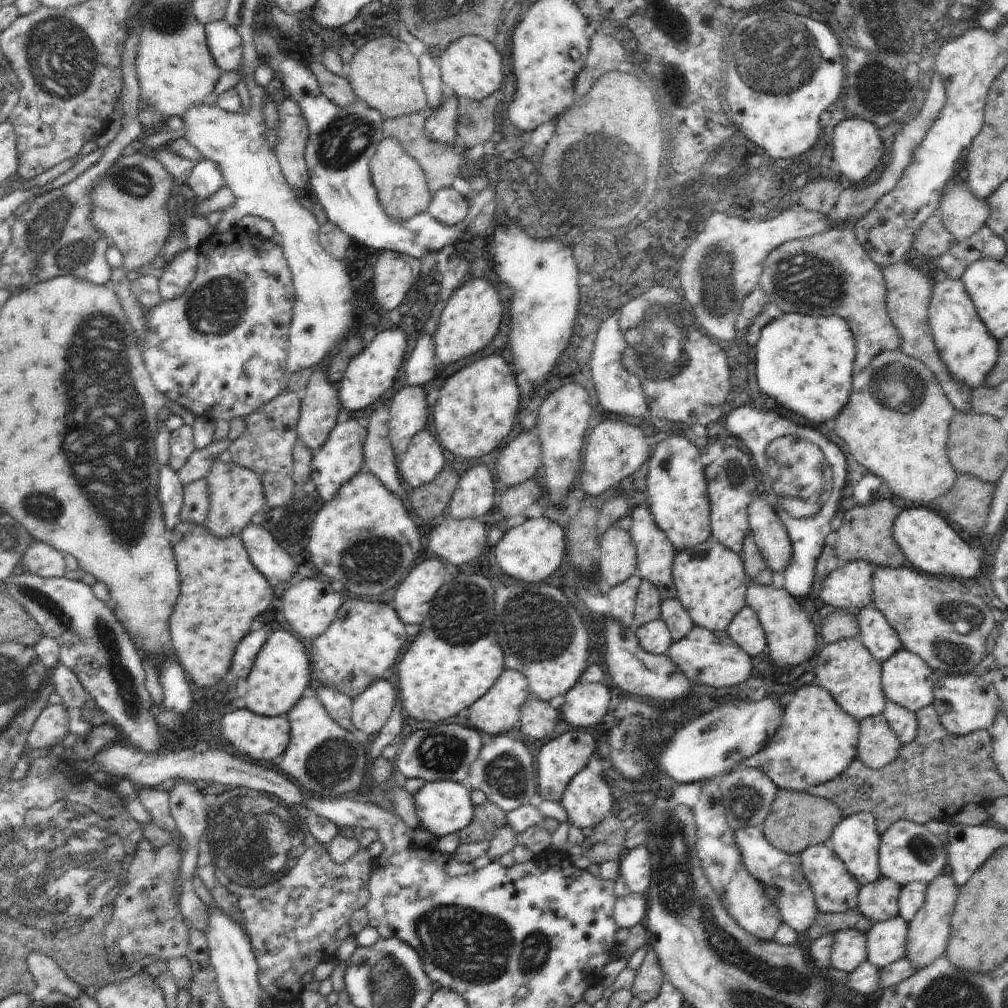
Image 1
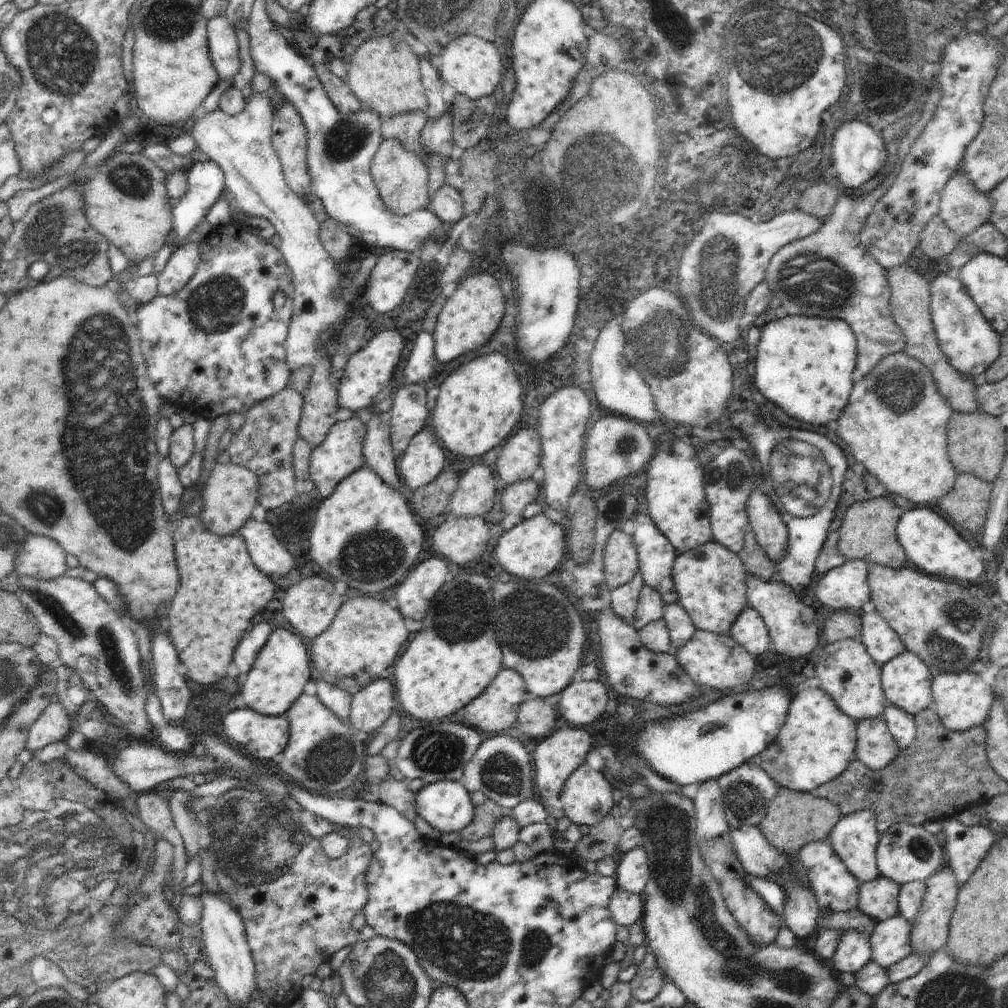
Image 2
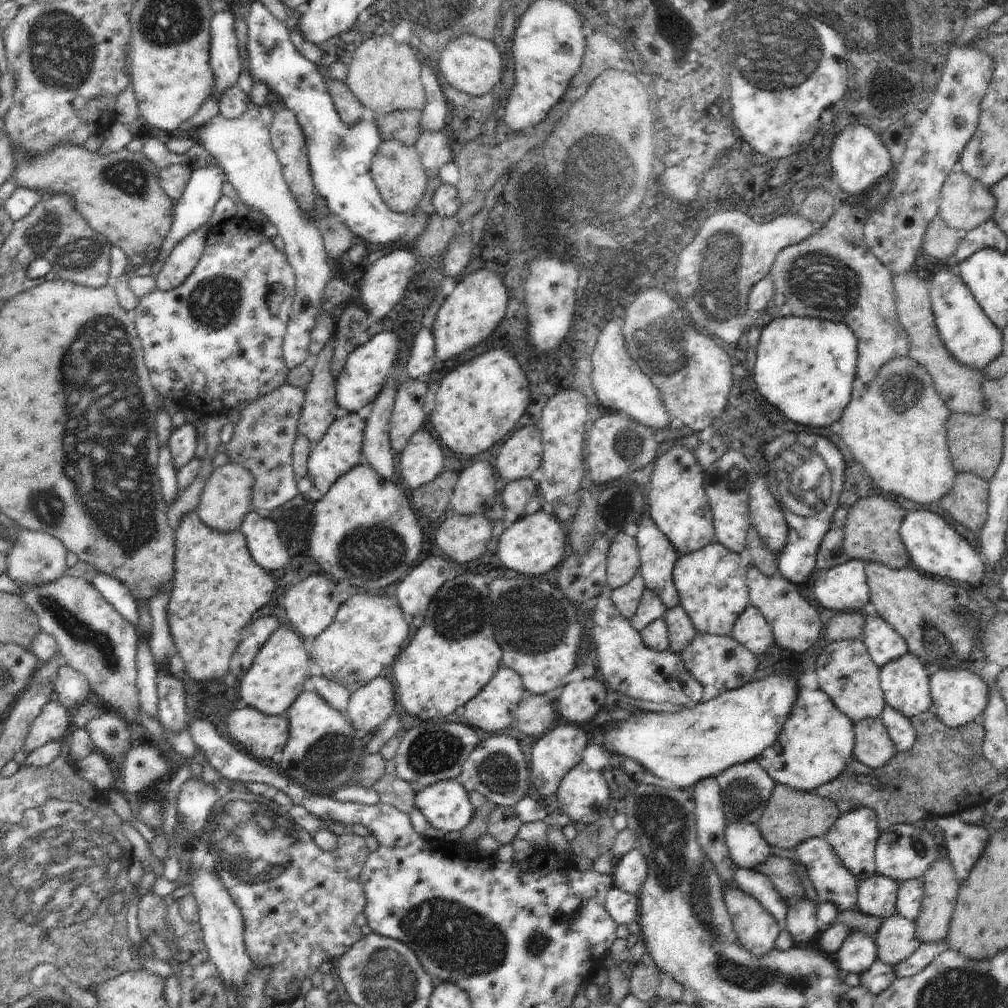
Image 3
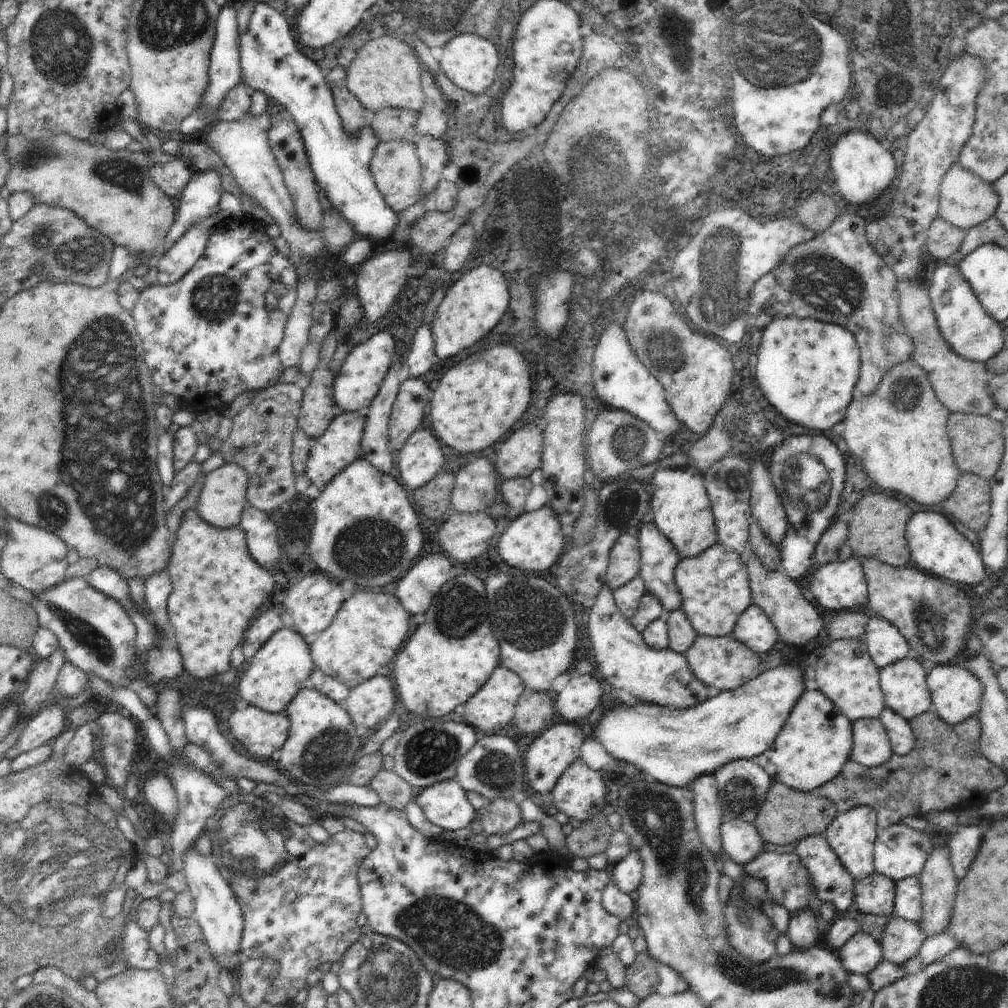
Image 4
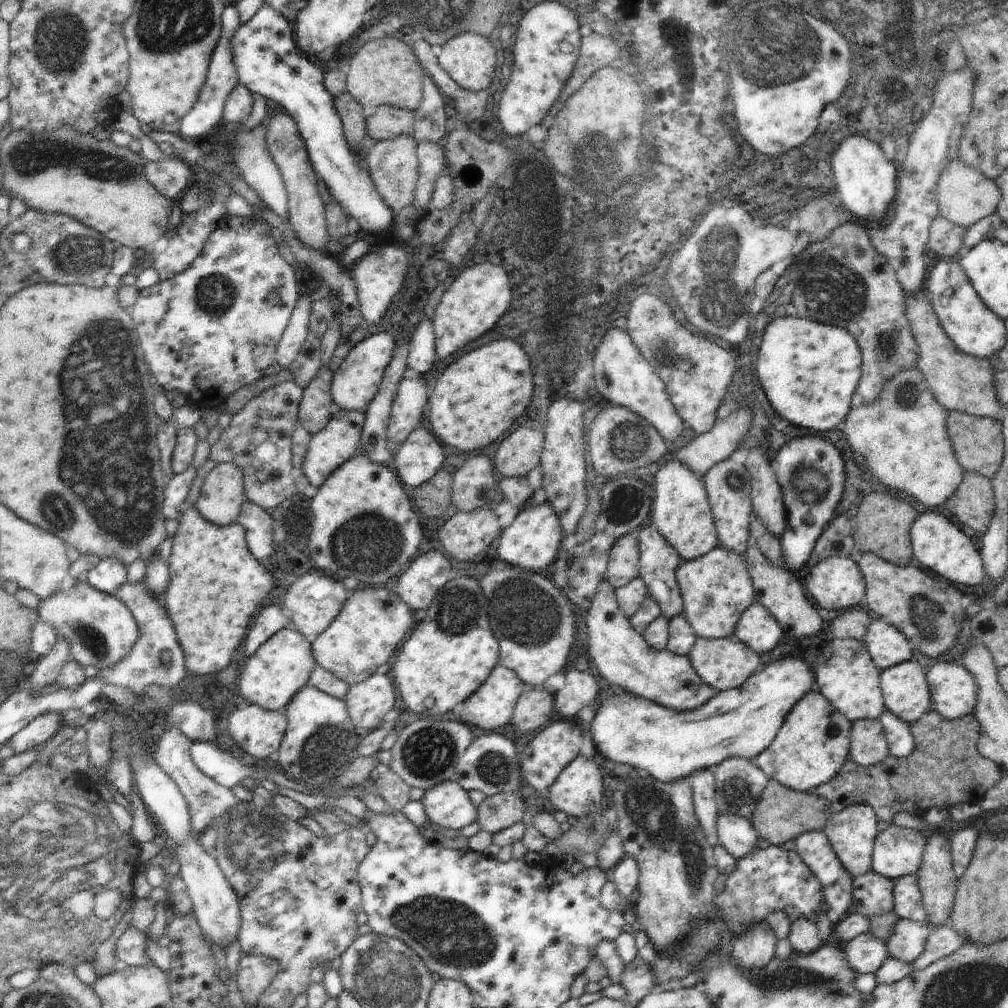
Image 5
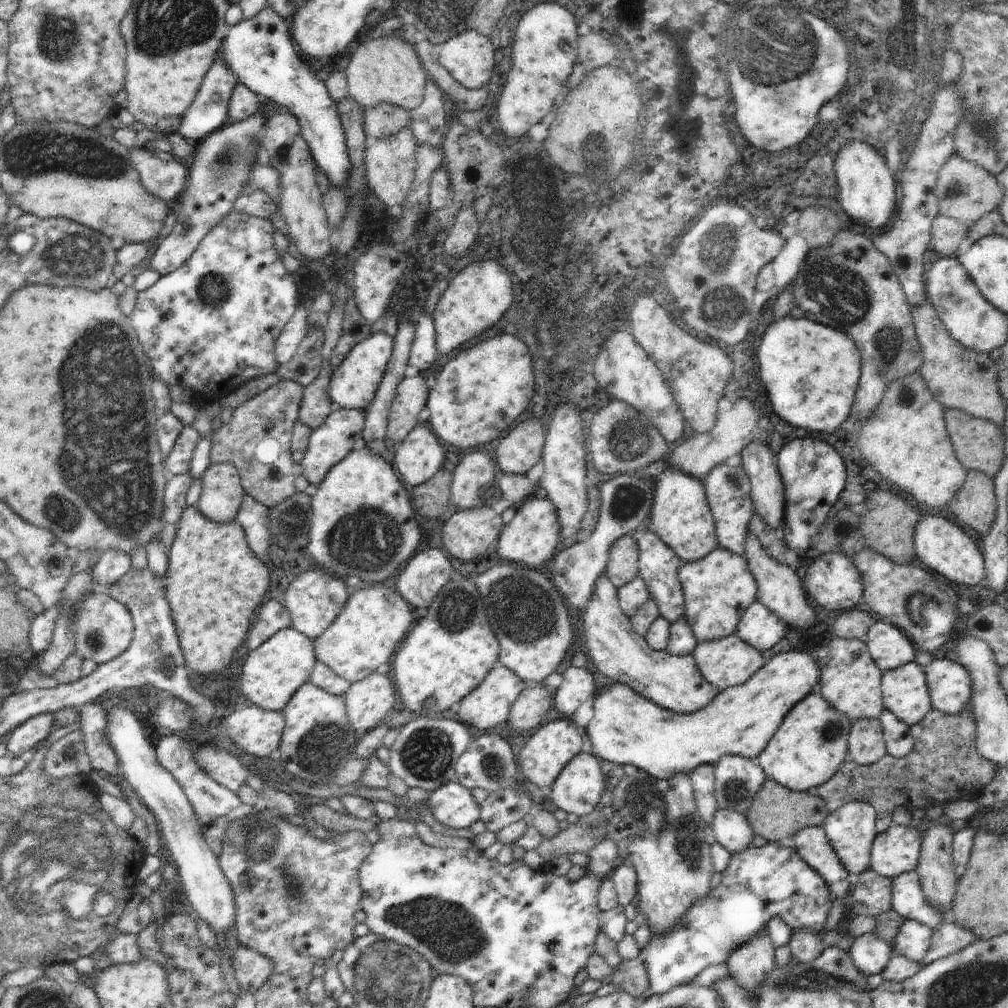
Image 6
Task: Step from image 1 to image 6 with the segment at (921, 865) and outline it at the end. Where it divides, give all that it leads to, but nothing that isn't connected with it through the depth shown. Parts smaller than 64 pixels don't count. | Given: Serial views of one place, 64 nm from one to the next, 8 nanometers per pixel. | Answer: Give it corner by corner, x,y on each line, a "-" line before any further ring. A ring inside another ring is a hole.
891,824
873,840
869,868
891,879
914,871
923,835
915,826

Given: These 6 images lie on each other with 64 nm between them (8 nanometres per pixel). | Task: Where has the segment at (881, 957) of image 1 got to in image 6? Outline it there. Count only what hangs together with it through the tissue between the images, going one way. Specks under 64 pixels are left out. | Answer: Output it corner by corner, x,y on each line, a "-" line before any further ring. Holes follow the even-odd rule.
906,919
895,936
894,956
905,956
918,962
926,956
933,930
916,919

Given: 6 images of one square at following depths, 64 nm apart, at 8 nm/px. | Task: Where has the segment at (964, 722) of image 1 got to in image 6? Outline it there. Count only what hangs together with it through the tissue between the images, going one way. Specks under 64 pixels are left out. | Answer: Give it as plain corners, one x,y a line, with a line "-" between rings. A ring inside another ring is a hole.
937,659
925,668
932,709
957,715
970,708
972,679
970,673
956,661

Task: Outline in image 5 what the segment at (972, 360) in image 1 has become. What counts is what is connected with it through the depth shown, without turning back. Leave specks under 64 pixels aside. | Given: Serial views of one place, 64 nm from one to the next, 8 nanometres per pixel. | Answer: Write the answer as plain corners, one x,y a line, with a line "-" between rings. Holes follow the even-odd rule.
943,260
936,263
924,282
924,292
931,300
941,327
958,350
973,357
989,359
1004,348
1007,333
1005,322
984,304
958,263

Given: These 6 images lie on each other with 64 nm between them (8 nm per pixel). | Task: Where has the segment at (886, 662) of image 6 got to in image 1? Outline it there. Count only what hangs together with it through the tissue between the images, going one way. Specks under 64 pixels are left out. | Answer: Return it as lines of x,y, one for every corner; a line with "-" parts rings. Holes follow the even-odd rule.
876,607
860,609
857,621
860,629
858,634
860,642
878,662
883,663
903,648
898,633

